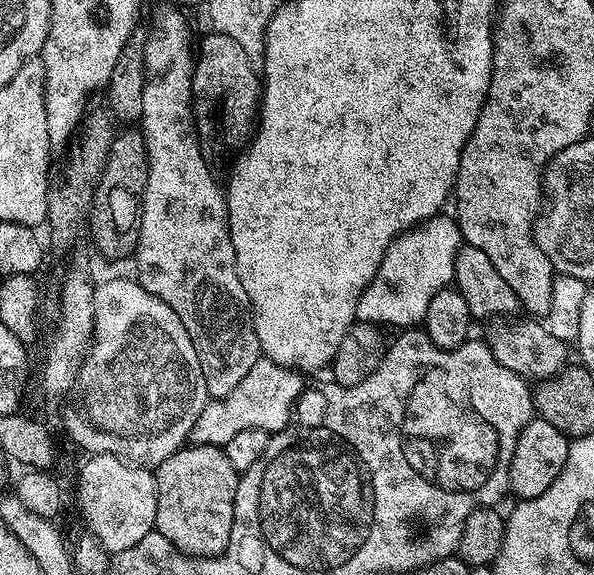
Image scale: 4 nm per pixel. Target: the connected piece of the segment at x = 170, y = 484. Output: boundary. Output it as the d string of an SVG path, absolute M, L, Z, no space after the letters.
M209 443L184 445L165 457L165 461L154 468L153 474L157 495L155 530L169 537L169 541L184 555L194 555L200 559L220 555L229 545L229 533L235 520L235 494L240 477L240 472L236 471L233 461L229 461L222 447L212 447Z

